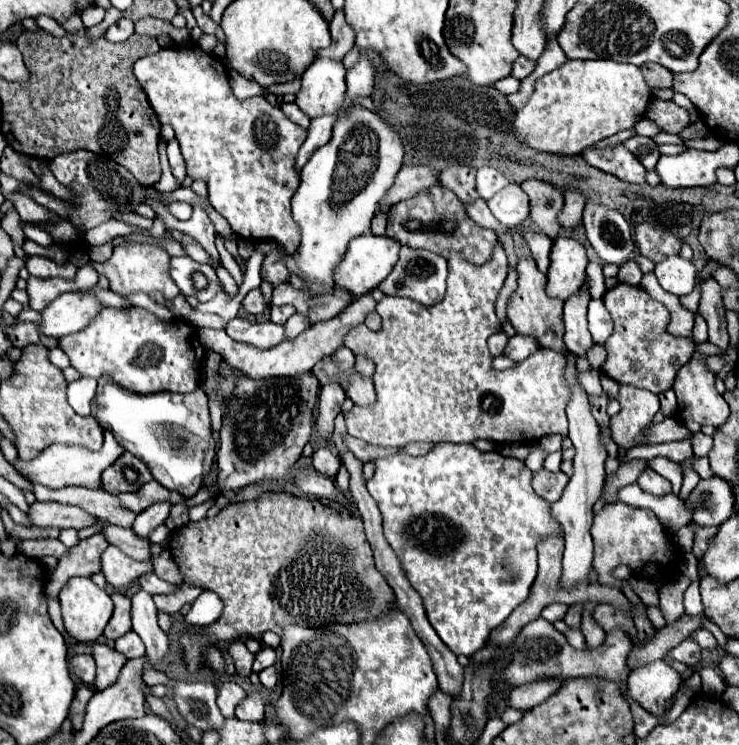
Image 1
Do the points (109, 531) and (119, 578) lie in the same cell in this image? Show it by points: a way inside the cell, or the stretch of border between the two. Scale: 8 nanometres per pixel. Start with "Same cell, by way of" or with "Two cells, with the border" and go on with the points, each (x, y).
Two cells, with the border (110, 544), (118, 547), (125, 555), (128, 555), (135, 561), (148, 562), (148, 560), (151, 560)

